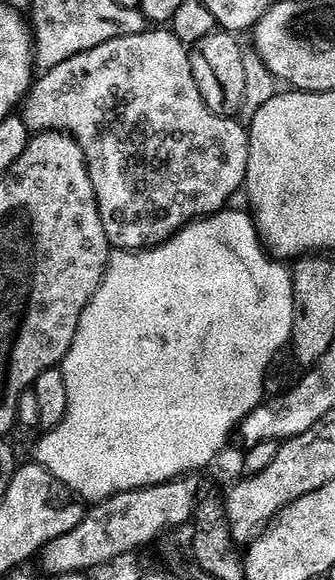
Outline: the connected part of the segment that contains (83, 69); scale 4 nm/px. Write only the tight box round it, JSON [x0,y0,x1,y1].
[18,27,250,250]

